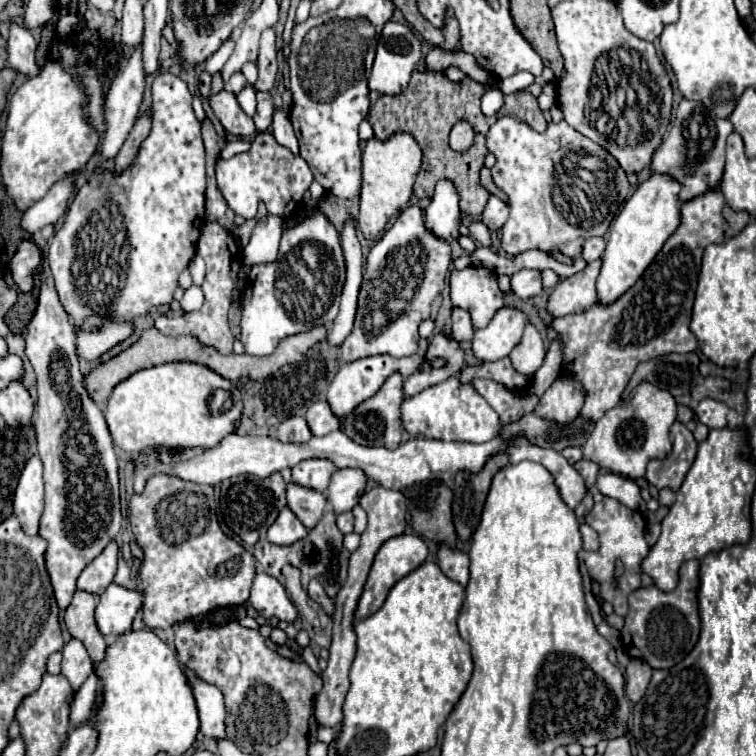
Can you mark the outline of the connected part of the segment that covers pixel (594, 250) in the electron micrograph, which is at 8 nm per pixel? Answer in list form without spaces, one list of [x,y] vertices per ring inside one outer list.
[[[587,238],[581,250],[581,258],[585,262],[593,262],[597,258],[601,258],[605,252],[605,240],[603,238]]]

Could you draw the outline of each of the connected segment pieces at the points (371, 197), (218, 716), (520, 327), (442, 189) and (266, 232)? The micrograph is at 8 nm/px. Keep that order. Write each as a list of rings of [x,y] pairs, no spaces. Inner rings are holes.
[[[395,132],[387,140],[371,138],[363,148],[363,186],[361,186],[361,218],[357,218],[359,230],[365,238],[375,240],[385,230],[387,220],[409,204],[413,194],[413,182],[421,170],[423,150],[409,132]]]
[[[187,670],[187,678],[191,678],[191,686],[195,690],[199,720],[201,720],[201,732],[215,740],[225,740],[225,702],[223,694],[217,686],[211,686],[207,682],[199,682],[195,674]]]
[[[503,306],[489,326],[475,330],[473,354],[479,362],[501,360],[519,344],[529,318],[515,306]]]
[[[451,180],[437,182],[431,204],[425,210],[425,222],[441,238],[455,240],[459,236],[459,228],[461,228],[459,194]]]
[[[265,216],[257,222],[249,244],[243,248],[243,262],[247,266],[275,262],[279,240],[281,240],[283,220],[275,216]]]

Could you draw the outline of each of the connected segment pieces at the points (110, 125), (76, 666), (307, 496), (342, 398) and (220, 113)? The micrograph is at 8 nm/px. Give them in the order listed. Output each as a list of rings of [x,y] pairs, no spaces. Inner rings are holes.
[[[139,44],[139,46],[135,46],[135,52],[129,58],[129,62],[111,80],[111,88],[105,96],[107,132],[105,132],[105,136],[101,140],[101,148],[99,148],[103,160],[115,158],[115,154],[121,150],[123,138],[127,138],[127,134],[131,132],[131,126],[135,124],[135,118],[139,116],[139,106],[141,106],[141,100],[143,100],[143,92],[145,92],[145,70],[143,70],[143,52],[141,52],[141,44]]]
[[[71,638],[63,648],[63,662],[61,662],[61,674],[69,680],[73,690],[85,682],[85,678],[93,672],[93,662],[87,654],[87,648],[81,640]]]
[[[289,482],[287,484],[287,504],[295,512],[295,516],[307,526],[315,526],[319,518],[323,516],[327,496],[323,492],[317,492],[313,488],[305,488],[301,484]]]
[[[379,354],[379,356],[367,356],[367,358],[359,358],[353,362],[345,362],[339,366],[339,372],[335,374],[329,392],[327,392],[327,402],[331,404],[333,414],[337,416],[347,416],[355,406],[359,406],[359,402],[365,402],[367,398],[371,398],[387,380],[387,376],[395,370],[399,370],[403,376],[409,376],[413,370],[417,370],[417,366],[421,364],[423,358],[391,358],[387,354]]]
[[[221,90],[219,94],[213,94],[209,98],[209,104],[211,104],[213,114],[219,118],[221,126],[225,128],[227,134],[237,136],[237,138],[253,138],[257,134],[253,118],[247,116],[239,108],[235,94]]]

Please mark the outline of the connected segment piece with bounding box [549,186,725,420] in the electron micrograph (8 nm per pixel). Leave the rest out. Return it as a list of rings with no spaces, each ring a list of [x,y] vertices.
[[[711,186],[707,192],[687,200],[681,206],[681,226],[671,234],[635,286],[611,304],[595,302],[581,314],[561,316],[551,322],[549,338],[561,336],[565,344],[563,372],[573,374],[585,386],[585,406],[581,410],[585,418],[599,420],[619,404],[639,362],[671,352],[695,352],[697,338],[689,330],[691,306],[703,250],[723,240],[723,204],[721,186]]]

